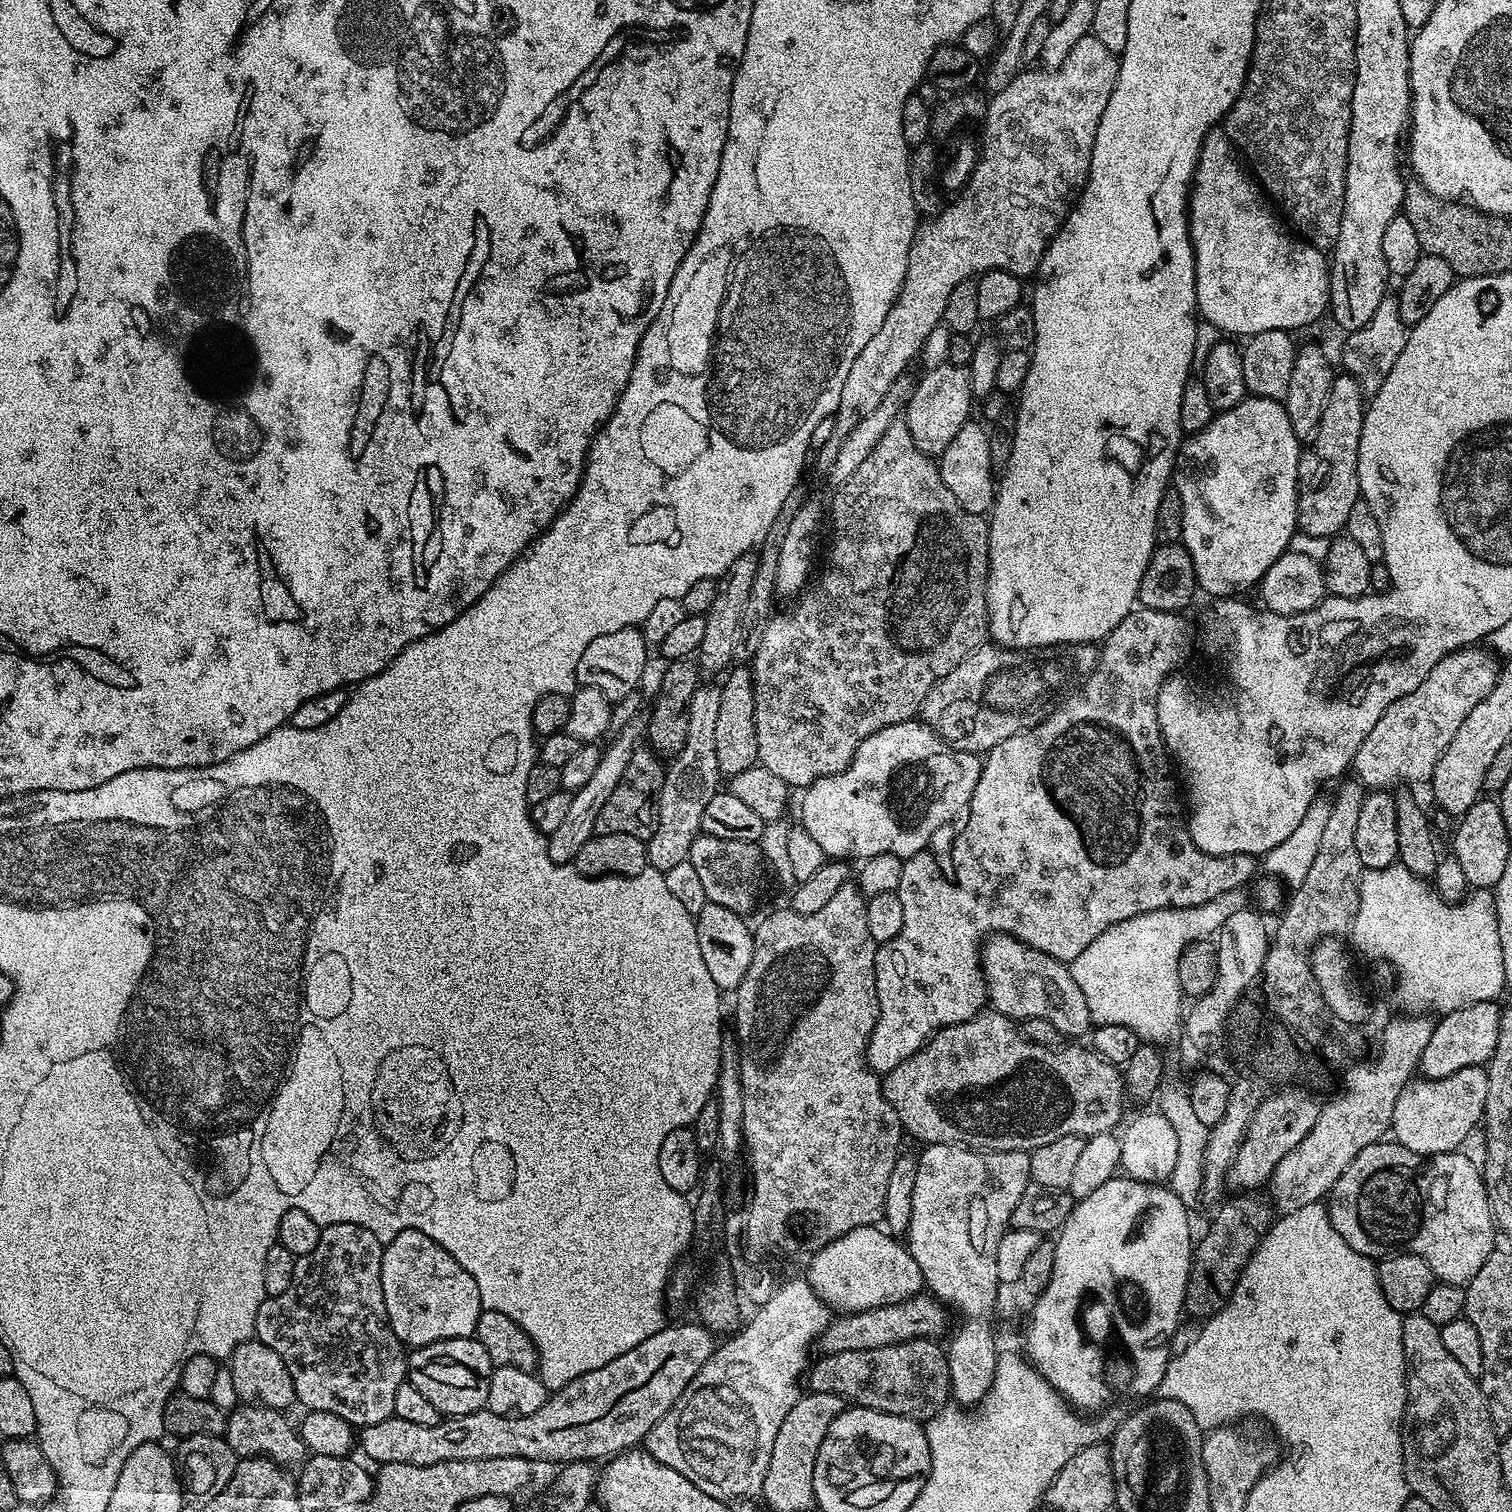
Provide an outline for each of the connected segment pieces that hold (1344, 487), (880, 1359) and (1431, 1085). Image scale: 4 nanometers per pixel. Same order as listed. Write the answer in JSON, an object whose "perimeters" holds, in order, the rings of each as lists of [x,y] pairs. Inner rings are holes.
{"perimeters":[[[[1347,374],[1337,375],[1330,386],[1329,398],[1316,433],[1301,451],[1298,462],[1296,527],[1299,531],[1335,538],[1347,529],[1350,509],[1356,500],[1361,499],[1358,442],[1362,438],[1365,407],[1366,397],[1356,379]]],[[[929,1338],[926,1340],[907,1340],[901,1344],[894,1346],[882,1346],[878,1350],[846,1350],[846,1354],[830,1354],[829,1356],[821,1355],[820,1361],[813,1363],[806,1373],[806,1384],[813,1392],[833,1392],[842,1397],[845,1402],[851,1402],[853,1405],[861,1408],[869,1408],[870,1410],[878,1410],[886,1414],[894,1414],[902,1418],[910,1418],[911,1420],[918,1420],[926,1422],[930,1418],[937,1416],[942,1409],[949,1403],[950,1393],[952,1391],[952,1379],[950,1378],[950,1370],[948,1369],[948,1358],[943,1347],[940,1348],[935,1339]]],[[[1466,1066],[1466,1070],[1446,1074],[1446,1078],[1409,1080],[1394,1102],[1390,1132],[1395,1143],[1419,1156],[1457,1151],[1484,1119],[1487,1087],[1488,1070],[1484,1066]]]]}

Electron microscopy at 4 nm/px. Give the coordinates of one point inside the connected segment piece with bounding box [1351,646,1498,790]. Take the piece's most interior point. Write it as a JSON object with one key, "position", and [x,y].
{"position":[1407,741]}

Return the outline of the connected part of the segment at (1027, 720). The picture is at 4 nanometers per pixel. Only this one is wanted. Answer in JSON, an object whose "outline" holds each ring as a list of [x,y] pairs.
{"outline":[[[985,642],[950,674],[946,674],[926,694],[922,709],[923,723],[929,724],[939,736],[963,752],[987,754],[998,742],[1006,742],[1027,728],[1038,726],[1054,710],[1059,708],[1073,692],[1077,691],[1087,680],[1088,675],[1096,668],[1098,648],[1090,644],[1055,644],[1049,648],[1001,648],[992,642]]]}

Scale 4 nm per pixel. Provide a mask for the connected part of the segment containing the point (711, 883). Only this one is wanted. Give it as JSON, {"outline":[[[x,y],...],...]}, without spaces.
{"outline":[[[698,834],[690,846],[687,864],[698,874],[707,903],[726,906],[726,910],[741,914],[748,914],[755,906],[756,895],[760,892],[760,864],[762,866],[759,843]]]}

